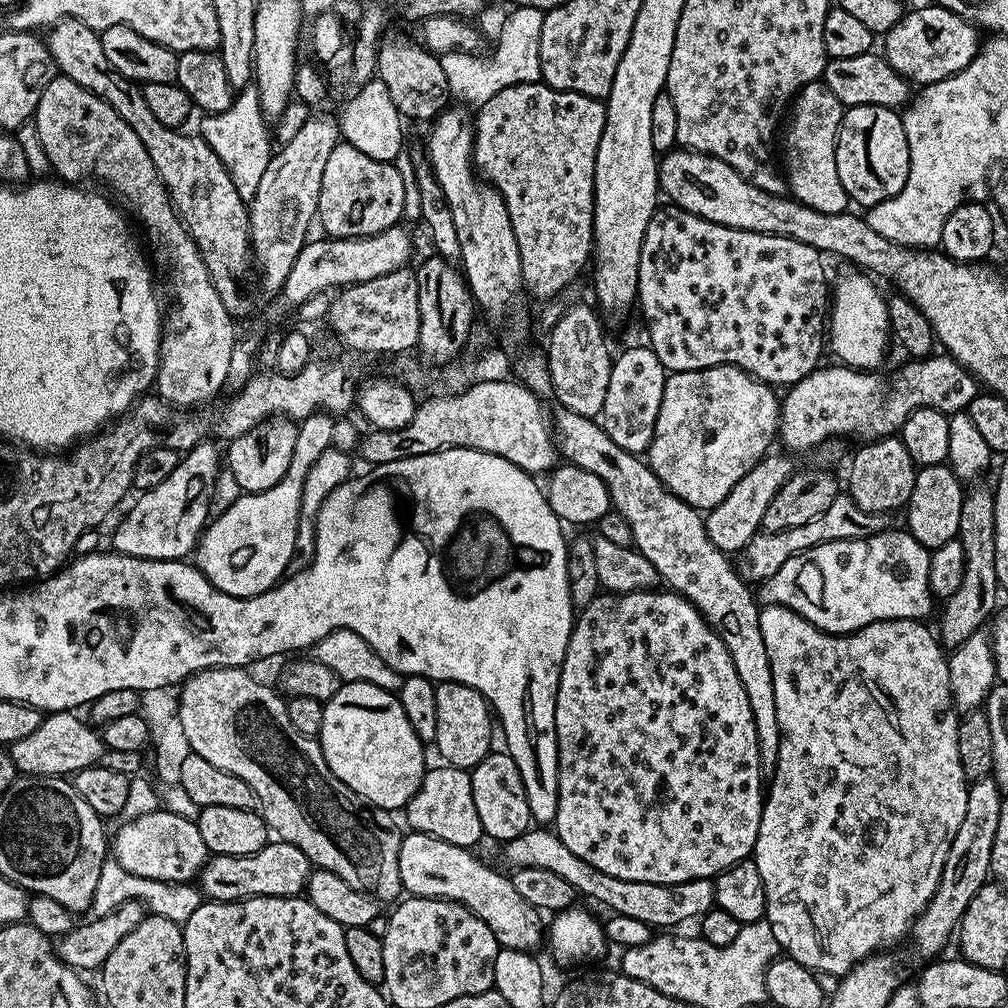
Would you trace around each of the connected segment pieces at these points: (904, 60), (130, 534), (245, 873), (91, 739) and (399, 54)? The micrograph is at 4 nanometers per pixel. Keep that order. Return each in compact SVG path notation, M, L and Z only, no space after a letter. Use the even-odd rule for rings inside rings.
M932 2L929 8L905 11L895 26L883 33L882 55L890 66L894 66L894 70L898 70L898 74L902 74L913 85L933 84L970 66L982 47L979 34L977 25L946 10L940 3Z
M211 439L201 440L189 452L183 453L180 465L162 482L162 486L154 486L148 492L137 495L136 505L124 516L124 521L116 528L112 536L111 547L124 556L141 556L144 560L184 560L193 555L200 543L200 534L210 520L208 507L210 494L214 490L214 482L222 467L222 452L212 445Z
M277 839L275 842L269 842L265 844L262 850L258 850L249 856L217 856L215 854L209 855L208 859L204 861L204 867L200 869L200 874L198 877L198 888L200 892L203 893L203 895L212 902L223 902L226 900L248 900L251 896L298 896L301 895L305 889L307 889L308 876L313 870L314 865L312 861L306 858L306 854L302 854L302 850L298 850L298 846L288 844L285 842L285 840Z
M75 711L47 713L38 730L33 730L26 738L18 738L18 742L11 744L12 761L17 773L68 778L83 768L99 765L100 755L106 752L101 733L91 723L83 724L76 716L79 715Z
M394 28L387 31L377 48L377 75L386 84L392 102L405 119L431 121L445 109L443 98L447 97L448 86L438 56L419 41L414 42L394 31Z

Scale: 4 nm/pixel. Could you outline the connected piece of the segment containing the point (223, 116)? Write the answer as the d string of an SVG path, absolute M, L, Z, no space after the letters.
M255 83L239 89L226 111L209 113L200 119L202 120L198 134L218 154L219 160L226 166L238 196L250 202L257 193L263 171L269 166L269 160L274 155L274 147L272 148L270 132L266 124L268 120L261 109L259 90Z

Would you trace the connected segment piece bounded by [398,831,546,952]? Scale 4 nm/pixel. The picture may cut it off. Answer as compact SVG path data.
M409 831L407 835L400 842L398 870L404 883L403 891L408 896L453 900L466 906L490 926L501 948L532 952L545 943L546 924L540 921L541 909L530 906L530 902L514 890L514 882L507 875L483 864L475 851L442 842L425 832Z

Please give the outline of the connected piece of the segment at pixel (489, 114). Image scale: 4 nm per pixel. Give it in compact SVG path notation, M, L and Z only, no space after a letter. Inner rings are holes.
M543 82L520 84L499 90L488 102L478 108L474 116L474 131L476 137L472 143L472 162L481 177L492 187L498 189L506 202L506 210L510 214L510 222L514 226L514 238L518 238L518 254L522 258L523 287L528 288L540 299L547 302L559 297L560 291L579 274L580 270L589 263L594 252L592 242L592 223L594 222L594 162L598 154L598 142L602 138L602 130L606 122L605 105L597 97L583 96L577 92L554 90Z

